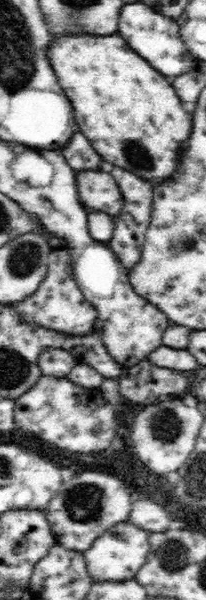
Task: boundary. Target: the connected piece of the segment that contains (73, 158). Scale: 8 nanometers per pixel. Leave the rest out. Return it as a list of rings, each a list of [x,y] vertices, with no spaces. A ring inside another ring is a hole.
[[[80,132],[69,137],[68,143],[59,153],[64,155],[69,167],[75,172],[87,171],[87,169],[102,171],[103,169],[103,172],[111,173],[113,169],[109,164],[103,163],[99,154],[91,148],[89,141]]]

